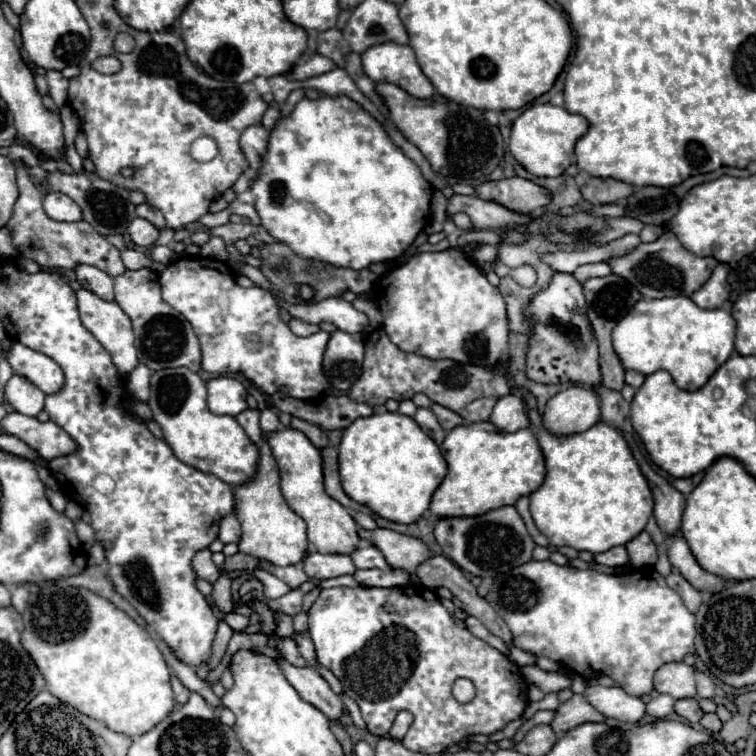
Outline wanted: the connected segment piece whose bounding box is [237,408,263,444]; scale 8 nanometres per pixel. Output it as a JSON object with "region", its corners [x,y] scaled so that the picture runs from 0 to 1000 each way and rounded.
{"region":[[[327,540],[324,545],[319,545],[313,550],[313,558],[319,561],[319,566],[324,569],[324,574],[332,579],[332,585],[343,587],[345,585],[345,566],[343,566],[343,542],[332,542]]]}

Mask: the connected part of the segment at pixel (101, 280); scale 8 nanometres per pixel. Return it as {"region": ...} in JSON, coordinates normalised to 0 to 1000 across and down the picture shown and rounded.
{"region":[[[102,352],[102,370],[110,381],[118,381],[136,397],[149,397],[149,368],[126,352]]]}

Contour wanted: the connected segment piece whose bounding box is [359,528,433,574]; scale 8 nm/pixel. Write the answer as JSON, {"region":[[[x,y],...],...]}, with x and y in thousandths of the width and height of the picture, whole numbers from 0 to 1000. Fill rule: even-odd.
{"region":[[[496,698],[496,701],[475,701],[478,712],[496,720],[512,738],[512,743],[520,751],[536,754],[541,759],[549,757],[552,746],[560,746],[573,735],[573,730],[565,725],[565,720],[549,709],[528,706],[515,698]]]}

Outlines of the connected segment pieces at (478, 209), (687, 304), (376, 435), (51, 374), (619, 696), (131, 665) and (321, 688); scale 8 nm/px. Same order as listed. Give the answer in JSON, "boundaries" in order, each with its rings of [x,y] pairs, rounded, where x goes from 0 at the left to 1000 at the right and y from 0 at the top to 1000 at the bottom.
{"boundaries":[[[[599,257],[594,262],[591,278],[594,278],[594,283],[599,283],[599,280],[615,280],[623,288],[623,294],[628,296],[628,304],[663,302],[668,296],[681,299],[681,296],[692,296],[692,294],[700,291],[697,286],[676,280],[676,278],[671,278],[668,272],[663,272],[657,267],[636,265],[634,259]]],[[[909,392],[872,394],[872,397],[845,397],[835,413],[811,437],[811,460],[829,489],[848,495],[864,495],[866,489],[882,489],[893,508],[903,516],[925,516],[940,500],[940,495],[967,471],[972,450],[972,423],[964,410],[946,407],[930,410]]],[[[507,542],[488,553],[472,553],[454,569],[448,627],[454,648],[464,661],[485,669],[509,688],[544,693],[565,677],[573,651],[591,627],[591,611],[581,590],[546,553]]],[[[20,452],[9,466],[4,466],[4,471],[22,495],[41,503],[60,521],[75,521],[86,508],[83,489],[75,479],[49,463],[30,458],[28,452]]],[[[776,907],[771,921],[779,926],[779,931],[784,931],[784,937],[790,937],[790,942],[803,950],[816,950],[821,955],[840,958],[853,944],[853,931],[848,929],[848,923],[832,921],[824,910],[816,907]]],[[[57,772],[52,786],[41,788],[30,810],[30,823],[33,833],[28,839],[28,852],[54,886],[62,913],[107,944],[139,955],[149,968],[187,974],[218,952],[229,939],[231,923],[213,860],[189,828],[142,791],[112,778],[75,778],[70,772]]],[[[369,873],[369,881],[374,886],[374,894],[382,899],[382,905],[396,915],[401,926],[422,937],[438,955],[448,955],[454,947],[454,929],[451,923],[435,910],[435,905],[411,884],[393,884],[382,878],[380,873]]]]}

